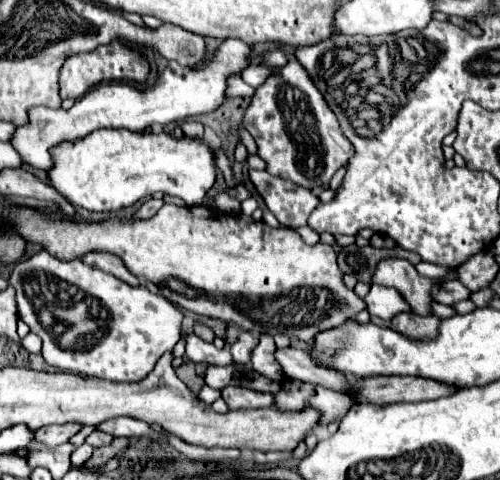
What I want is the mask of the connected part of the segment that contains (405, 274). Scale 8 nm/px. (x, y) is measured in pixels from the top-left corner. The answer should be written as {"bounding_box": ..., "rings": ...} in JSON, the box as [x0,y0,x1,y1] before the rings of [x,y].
{"bounding_box":[373,258,457,316],"rings":[[[387,258],[379,262],[375,270],[375,278],[373,278],[375,284],[395,288],[411,306],[411,310],[421,316],[433,314],[433,308],[431,308],[431,304],[435,302],[431,300],[433,286],[437,286],[439,282],[449,282],[449,280],[457,280],[457,270],[451,270],[445,278],[425,278],[417,274],[413,264],[399,258]]]}

